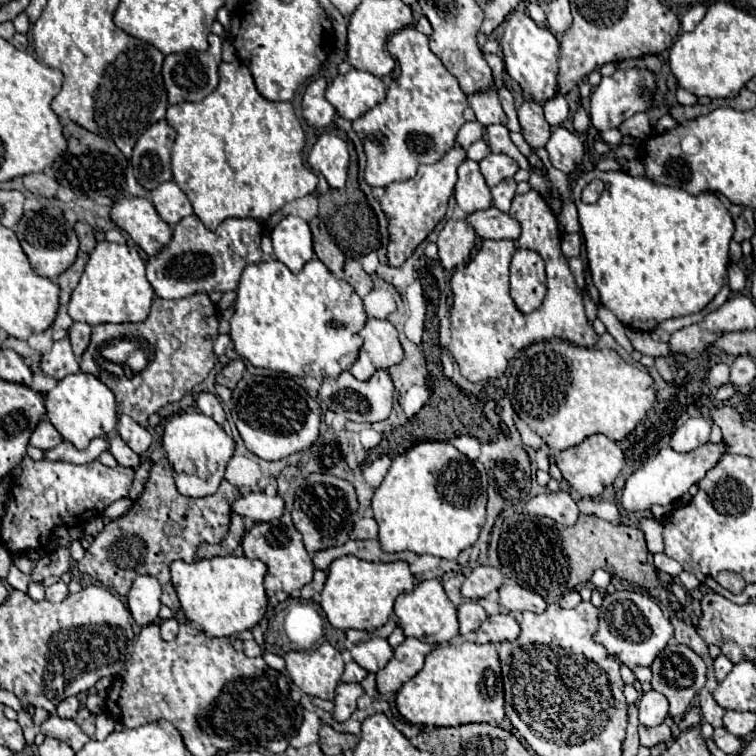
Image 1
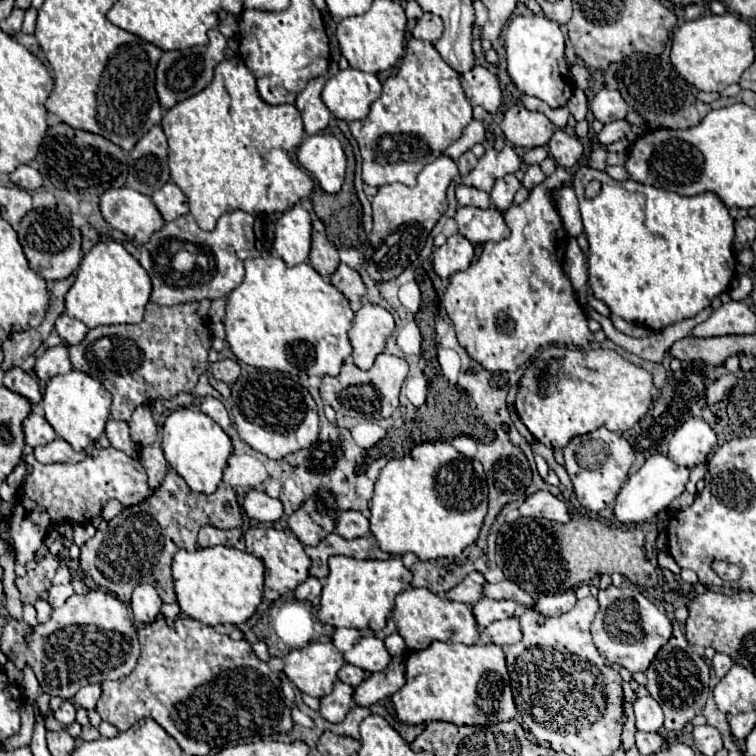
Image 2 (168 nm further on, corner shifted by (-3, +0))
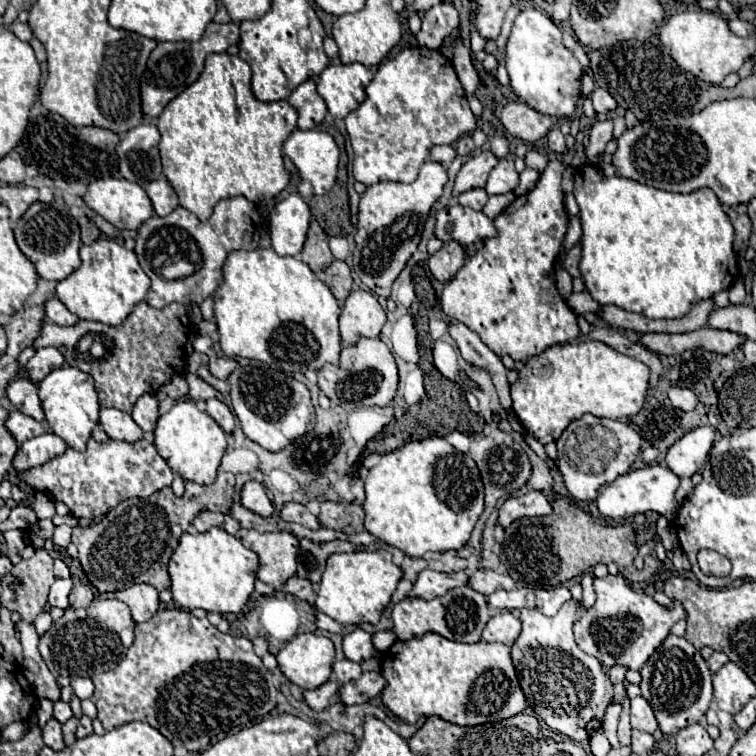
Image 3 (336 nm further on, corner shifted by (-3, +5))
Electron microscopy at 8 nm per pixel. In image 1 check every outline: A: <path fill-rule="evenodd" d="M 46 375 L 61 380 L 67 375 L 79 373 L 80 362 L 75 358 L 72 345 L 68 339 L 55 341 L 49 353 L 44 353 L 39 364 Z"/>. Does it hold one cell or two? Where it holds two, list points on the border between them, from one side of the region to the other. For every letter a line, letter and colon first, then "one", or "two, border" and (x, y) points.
A: one

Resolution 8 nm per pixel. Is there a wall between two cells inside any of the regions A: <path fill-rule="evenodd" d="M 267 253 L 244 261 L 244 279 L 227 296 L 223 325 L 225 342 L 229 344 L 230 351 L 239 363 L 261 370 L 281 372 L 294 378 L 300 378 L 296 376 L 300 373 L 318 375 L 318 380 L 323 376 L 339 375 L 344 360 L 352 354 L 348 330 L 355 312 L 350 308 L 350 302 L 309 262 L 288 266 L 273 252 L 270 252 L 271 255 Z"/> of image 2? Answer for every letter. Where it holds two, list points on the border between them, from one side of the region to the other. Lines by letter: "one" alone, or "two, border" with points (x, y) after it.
A: one

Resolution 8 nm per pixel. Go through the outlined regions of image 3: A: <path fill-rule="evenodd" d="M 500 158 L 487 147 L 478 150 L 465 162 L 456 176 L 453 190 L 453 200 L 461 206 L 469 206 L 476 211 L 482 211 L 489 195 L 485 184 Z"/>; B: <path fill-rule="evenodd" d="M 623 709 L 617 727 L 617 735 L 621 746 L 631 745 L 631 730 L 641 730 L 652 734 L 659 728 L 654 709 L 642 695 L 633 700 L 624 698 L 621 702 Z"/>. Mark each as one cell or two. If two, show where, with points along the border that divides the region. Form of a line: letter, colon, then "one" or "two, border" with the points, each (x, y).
A: two, border (484, 187), (466, 189), (456, 200)
B: two, border (631, 700), (629, 717), (630, 725), (633, 728)

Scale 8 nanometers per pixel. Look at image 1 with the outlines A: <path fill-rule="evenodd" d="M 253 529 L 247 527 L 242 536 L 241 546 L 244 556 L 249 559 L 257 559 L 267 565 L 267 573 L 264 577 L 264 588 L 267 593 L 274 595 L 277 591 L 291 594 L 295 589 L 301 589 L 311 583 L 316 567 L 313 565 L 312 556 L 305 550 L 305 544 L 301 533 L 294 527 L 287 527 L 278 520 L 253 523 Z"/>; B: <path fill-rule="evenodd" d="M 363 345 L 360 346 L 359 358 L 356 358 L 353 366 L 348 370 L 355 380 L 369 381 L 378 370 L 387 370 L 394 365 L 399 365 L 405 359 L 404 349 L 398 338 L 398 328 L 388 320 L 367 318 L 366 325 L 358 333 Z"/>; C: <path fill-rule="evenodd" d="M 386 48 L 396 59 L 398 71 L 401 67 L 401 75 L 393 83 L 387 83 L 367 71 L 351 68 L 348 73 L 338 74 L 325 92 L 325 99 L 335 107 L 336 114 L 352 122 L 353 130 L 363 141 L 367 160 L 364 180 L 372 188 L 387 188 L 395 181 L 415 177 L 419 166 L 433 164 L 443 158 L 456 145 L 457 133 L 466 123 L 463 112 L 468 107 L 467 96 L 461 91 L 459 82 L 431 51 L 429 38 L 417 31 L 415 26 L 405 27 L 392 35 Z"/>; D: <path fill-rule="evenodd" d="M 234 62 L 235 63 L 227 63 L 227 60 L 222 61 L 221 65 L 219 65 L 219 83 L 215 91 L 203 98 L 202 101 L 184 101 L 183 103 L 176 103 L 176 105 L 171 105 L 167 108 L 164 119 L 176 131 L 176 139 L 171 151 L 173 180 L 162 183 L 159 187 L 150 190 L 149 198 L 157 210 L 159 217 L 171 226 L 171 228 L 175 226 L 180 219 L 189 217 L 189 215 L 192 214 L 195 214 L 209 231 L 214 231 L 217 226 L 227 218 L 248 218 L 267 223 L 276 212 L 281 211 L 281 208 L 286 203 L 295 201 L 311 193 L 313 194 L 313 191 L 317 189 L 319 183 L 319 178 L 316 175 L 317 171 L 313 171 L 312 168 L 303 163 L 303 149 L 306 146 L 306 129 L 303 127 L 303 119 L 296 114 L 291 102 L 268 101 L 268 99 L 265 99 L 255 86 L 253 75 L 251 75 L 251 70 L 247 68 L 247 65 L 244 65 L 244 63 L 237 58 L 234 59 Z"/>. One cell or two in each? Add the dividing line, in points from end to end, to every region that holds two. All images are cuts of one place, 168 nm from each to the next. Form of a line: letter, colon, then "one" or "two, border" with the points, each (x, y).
A: one
B: one
C: two, border (387, 83), (385, 98), (351, 121)
D: two, border (173, 179), (188, 199), (194, 213)

